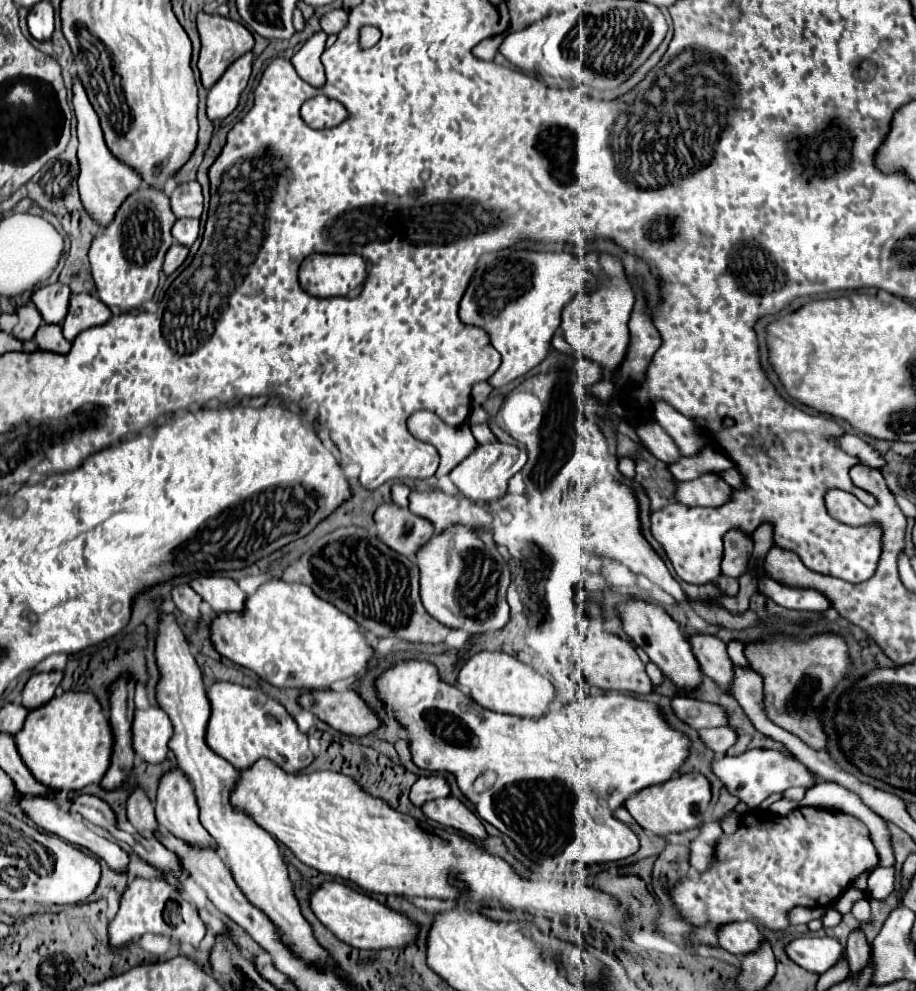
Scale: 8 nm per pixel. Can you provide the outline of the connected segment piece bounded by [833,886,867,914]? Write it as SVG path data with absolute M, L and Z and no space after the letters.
M851 886L851 888L847 888L837 900L835 900L835 908L841 912L841 914L845 914L845 912L849 912L851 910L851 906L853 906L853 902L855 900L859 900L859 898L867 898L867 894L863 892L863 890L859 890L859 888L855 888L855 886Z

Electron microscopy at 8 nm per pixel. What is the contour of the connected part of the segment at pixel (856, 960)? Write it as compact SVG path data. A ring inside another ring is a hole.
M855 928L851 934L849 934L849 940L847 940L847 948L845 948L845 954L851 962L851 974L859 972L859 968L863 968L869 960L869 954L871 954L871 946L867 942L867 936L861 928Z

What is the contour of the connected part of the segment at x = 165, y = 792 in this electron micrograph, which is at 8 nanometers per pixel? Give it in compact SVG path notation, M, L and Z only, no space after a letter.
M171 770L161 778L159 792L157 792L157 804L155 804L155 816L163 828L167 828L171 834L181 838L189 846L193 846L193 848L215 848L217 850L217 842L199 822L199 810L197 810L197 800L195 800L193 788L181 772Z

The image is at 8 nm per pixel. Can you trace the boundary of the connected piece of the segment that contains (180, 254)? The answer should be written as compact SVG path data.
M175 242L175 244L167 250L167 254L165 254L163 272L165 272L165 274L175 272L175 270L185 262L187 254L189 254L189 248L187 248L187 246L181 246L181 244L177 244L177 242Z

